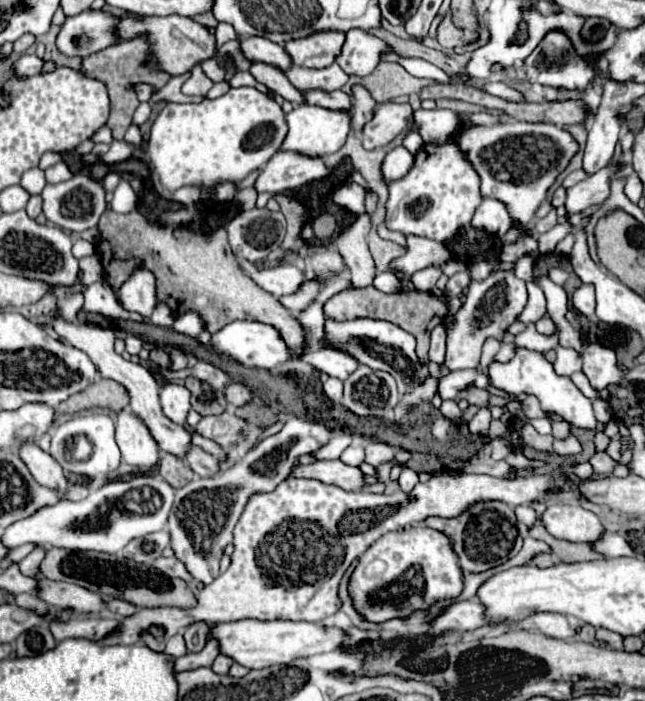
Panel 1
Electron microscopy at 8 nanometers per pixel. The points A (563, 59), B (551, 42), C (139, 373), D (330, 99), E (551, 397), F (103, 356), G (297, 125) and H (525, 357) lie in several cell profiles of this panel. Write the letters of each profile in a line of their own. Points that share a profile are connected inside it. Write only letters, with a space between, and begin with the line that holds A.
A B
C F
D
E H
G

